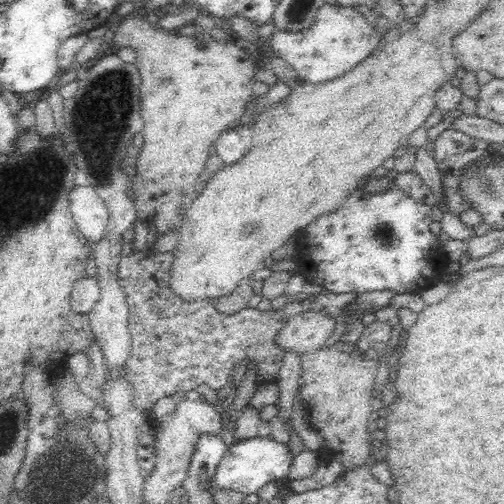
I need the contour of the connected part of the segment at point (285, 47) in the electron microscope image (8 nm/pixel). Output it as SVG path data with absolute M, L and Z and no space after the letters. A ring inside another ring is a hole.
M324 3L318 9L315 21L307 29L298 32L286 30L274 32L270 40L270 49L275 56L286 60L290 66L296 69L300 83L314 82L314 84L320 84L320 82L328 82L328 80L334 80L334 78L342 76L344 72L352 70L354 66L360 64L367 56L370 56L372 50L380 42L380 36L378 36L376 30L378 28L374 27L372 16L366 11L353 6L340 7L339 5Z

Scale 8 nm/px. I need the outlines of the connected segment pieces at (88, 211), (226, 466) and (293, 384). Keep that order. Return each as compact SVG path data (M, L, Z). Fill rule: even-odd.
M75 186L69 193L69 202L79 232L95 245L109 224L107 207L92 186Z
M254 437L246 440L237 440L224 454L218 464L212 489L218 492L224 489L240 491L248 494L258 493L259 490L272 481L283 483L288 480L290 466L294 456L290 453L288 443L280 443L272 437Z
M288 349L285 352L283 363L279 374L275 378L278 383L278 400L276 400L276 407L278 407L278 414L276 417L280 418L284 429L289 429L288 422L292 416L292 406L294 406L296 390L298 390L300 382L300 372L302 372L302 353Z

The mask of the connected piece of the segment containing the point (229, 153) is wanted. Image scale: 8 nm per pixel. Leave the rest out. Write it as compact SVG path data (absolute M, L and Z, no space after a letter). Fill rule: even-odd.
M240 124L235 128L226 129L216 140L216 152L225 165L231 165L241 158L252 146L251 124Z

